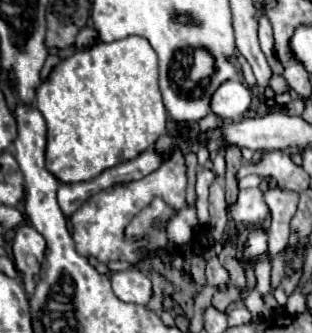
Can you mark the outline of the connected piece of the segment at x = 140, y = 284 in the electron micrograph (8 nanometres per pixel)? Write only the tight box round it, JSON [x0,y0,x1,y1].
[111,270,153,304]

